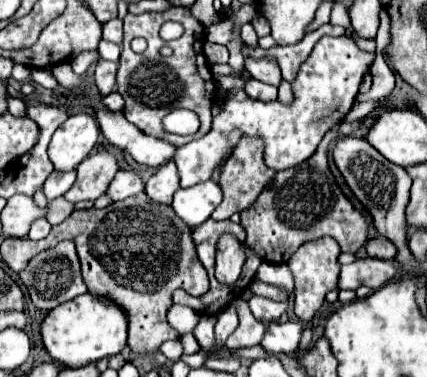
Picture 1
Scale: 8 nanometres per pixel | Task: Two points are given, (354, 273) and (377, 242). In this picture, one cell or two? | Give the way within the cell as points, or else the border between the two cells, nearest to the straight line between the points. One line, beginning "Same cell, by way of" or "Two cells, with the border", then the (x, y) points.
Two cells, with the border (368, 257), (373, 257), (374, 259), (381, 259), (386, 261), (394, 260)

